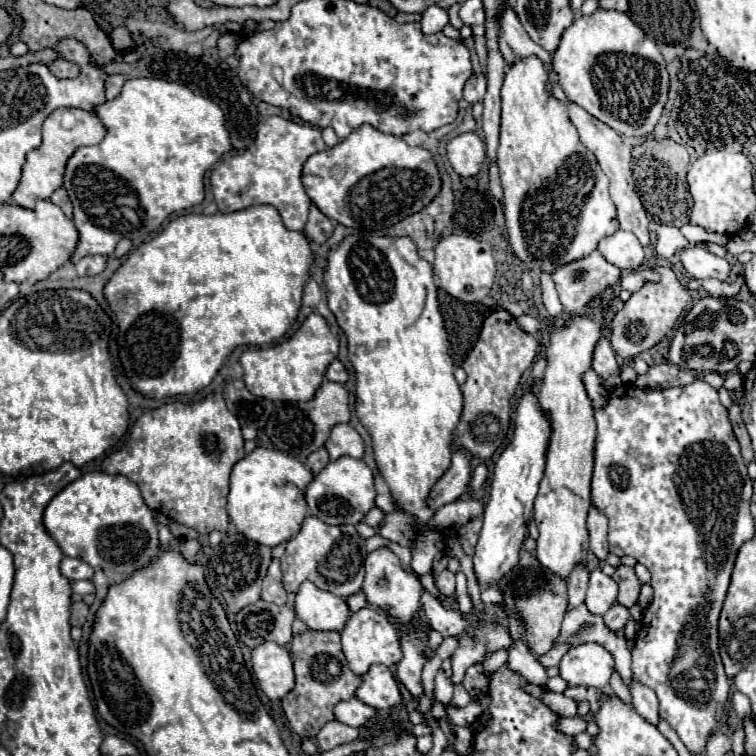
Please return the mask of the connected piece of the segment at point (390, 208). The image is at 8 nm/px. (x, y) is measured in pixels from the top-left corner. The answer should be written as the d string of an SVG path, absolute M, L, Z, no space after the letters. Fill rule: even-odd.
M364 124L364 126L356 128L338 146L312 154L302 166L302 184L304 184L304 190L306 190L308 198L312 200L312 204L330 220L336 220L336 222L356 228L356 230L376 232L376 230L394 226L402 218L420 212L428 202L432 202L432 198L440 190L440 174L438 174L438 168L436 168L430 152L426 152L424 148L408 146L402 138L384 134L384 132ZM336 164L346 166L344 178L332 176L332 166L336 166Z

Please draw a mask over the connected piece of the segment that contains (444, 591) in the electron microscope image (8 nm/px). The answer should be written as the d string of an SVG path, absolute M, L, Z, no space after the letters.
M444 570L440 572L438 576L434 576L436 580L436 588L438 592L444 596L444 598L452 598L454 592L456 592L456 584L454 584L454 574L450 570Z

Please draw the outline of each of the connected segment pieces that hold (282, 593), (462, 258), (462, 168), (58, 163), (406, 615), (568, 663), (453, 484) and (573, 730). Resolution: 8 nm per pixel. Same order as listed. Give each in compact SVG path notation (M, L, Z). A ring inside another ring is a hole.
M274 558L268 574L262 584L262 600L274 602L274 604L286 604L286 590L282 586L282 572L280 572L280 560Z
M450 234L436 244L434 274L440 280L440 288L446 290L450 296L462 302L480 302L484 296L490 294L496 278L492 246L488 242L480 242L466 234Z
M476 132L458 134L446 144L448 160L456 174L460 176L474 176L482 168L482 162L486 160L484 142L476 136Z
M60 108L54 110L42 124L42 144L36 150L30 150L26 154L26 162L22 166L22 178L18 188L12 192L10 204L32 208L38 200L50 198L50 194L62 186L64 182L64 166L66 160L74 154L80 146L92 146L98 144L106 134L106 128L100 124L98 118L94 118L90 112L80 108Z
M378 548L374 552L368 554L368 560L364 560L364 568L366 568L366 578L364 578L364 586L362 592L366 594L366 600L370 606L378 606L380 610L384 610L394 622L398 624L408 624L414 616L418 616L420 612L420 594L422 594L422 584L416 576L406 574L400 566L398 556L390 550L390 548Z
M580 644L562 656L558 668L568 686L594 686L602 690L608 686L614 660L600 644Z
M458 450L452 456L450 468L444 472L444 476L434 484L432 492L428 494L428 506L432 510L442 508L444 504L450 504L458 500L470 482L470 460L466 452Z
M560 716L556 720L556 730L560 730L562 734L568 734L568 736L574 736L578 732L584 732L584 728L586 728L586 722L580 716L572 716L572 718Z

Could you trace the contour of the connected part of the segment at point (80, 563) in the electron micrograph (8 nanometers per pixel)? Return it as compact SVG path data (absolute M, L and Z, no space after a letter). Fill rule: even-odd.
M62 558L62 564L60 564L60 570L62 574L68 578L68 580L90 580L94 570L92 566L88 566L84 560L78 560L78 558Z

